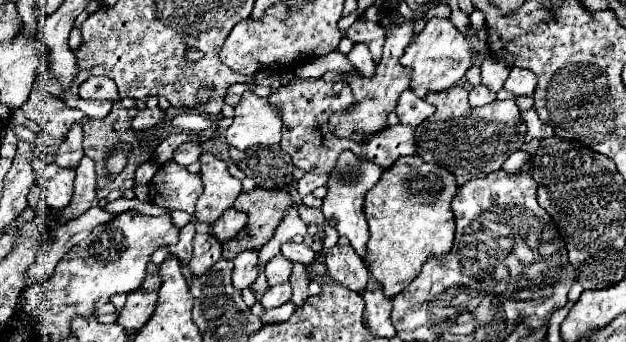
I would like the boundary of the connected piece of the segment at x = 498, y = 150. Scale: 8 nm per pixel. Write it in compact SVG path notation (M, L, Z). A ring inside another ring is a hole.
M459 85L439 93L427 93L425 99L437 111L415 127L417 155L427 163L445 167L455 177L485 177L499 171L503 161L525 145L527 123L517 123L521 111L515 101L493 101L483 107L471 107L467 89Z

